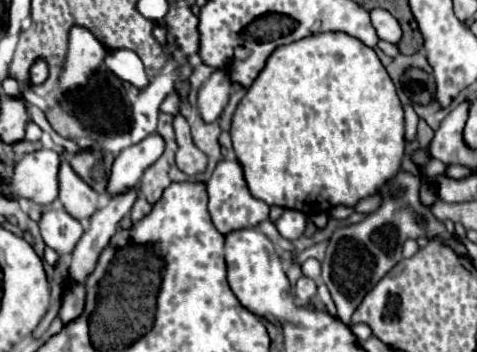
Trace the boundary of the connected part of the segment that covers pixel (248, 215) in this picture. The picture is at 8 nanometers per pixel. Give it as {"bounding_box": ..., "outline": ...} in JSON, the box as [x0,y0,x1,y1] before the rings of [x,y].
{"bounding_box":[207,159,270,235],"outline":[[[223,159],[217,163],[217,167],[207,183],[207,193],[209,193],[209,215],[211,215],[217,231],[223,235],[237,231],[237,229],[257,227],[261,221],[269,219],[270,206],[261,199],[255,199],[249,193],[247,183],[241,173],[241,163],[237,159]]]}

